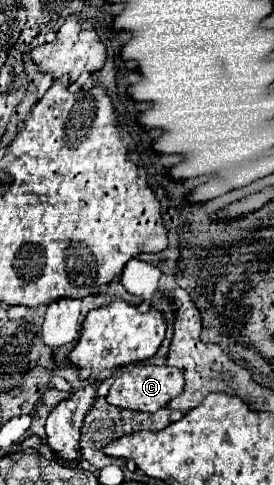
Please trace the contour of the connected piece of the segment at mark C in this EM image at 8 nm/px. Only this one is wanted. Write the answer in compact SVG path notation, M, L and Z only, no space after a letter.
M145 364L139 368L131 368L115 376L115 382L107 394L107 402L119 408L127 410L139 410L139 412L157 412L159 408L167 406L173 398L177 398L183 392L185 380L179 368L173 366L153 366Z

